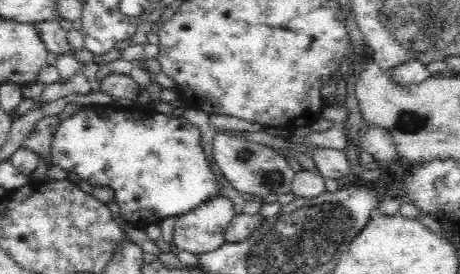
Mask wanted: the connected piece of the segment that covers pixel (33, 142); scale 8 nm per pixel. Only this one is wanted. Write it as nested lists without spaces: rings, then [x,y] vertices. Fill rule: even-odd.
[[[59,115],[40,118],[23,142],[23,147],[30,148],[33,152],[36,152],[49,167],[55,166],[49,152],[51,150],[51,140],[53,140],[55,130],[57,130],[57,126],[61,122]]]

